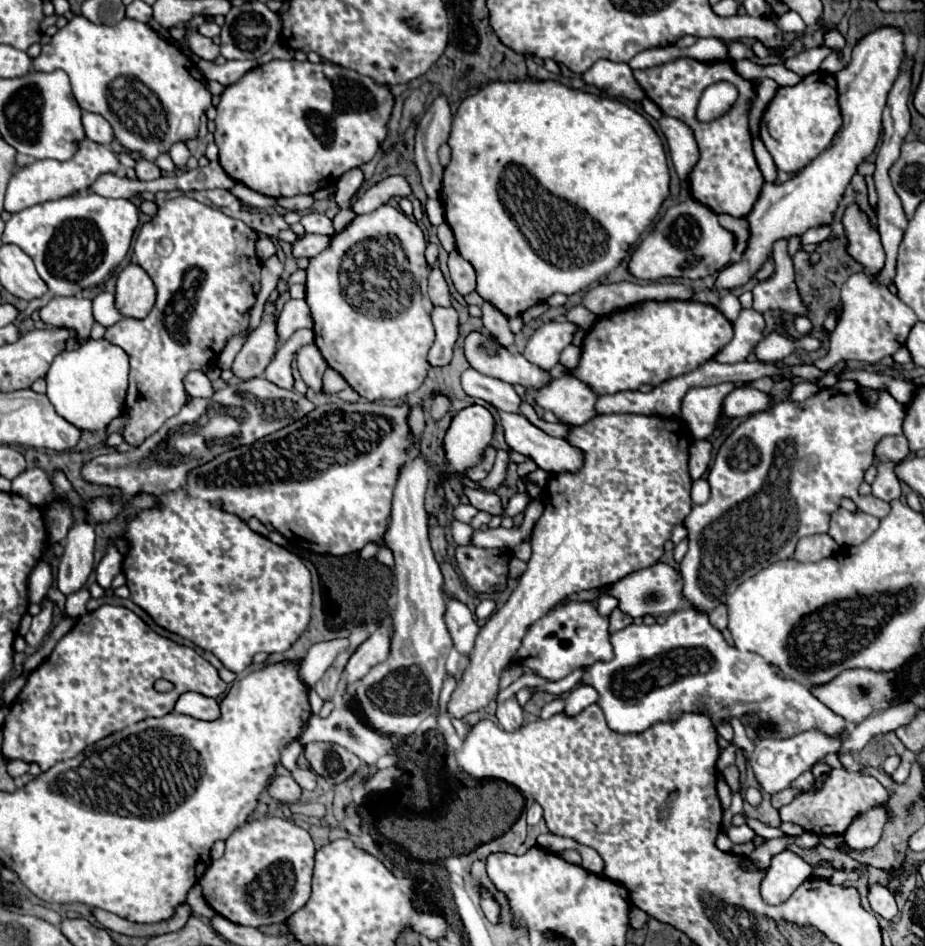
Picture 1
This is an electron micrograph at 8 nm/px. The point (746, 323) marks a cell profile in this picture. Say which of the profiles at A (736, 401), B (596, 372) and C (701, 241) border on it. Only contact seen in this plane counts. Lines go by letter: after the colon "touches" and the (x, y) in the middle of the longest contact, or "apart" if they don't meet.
A: apart
B: touches (727, 343)
C: apart

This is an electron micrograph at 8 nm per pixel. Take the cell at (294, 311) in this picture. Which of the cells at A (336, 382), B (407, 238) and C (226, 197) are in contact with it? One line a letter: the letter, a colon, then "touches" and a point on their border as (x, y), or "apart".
A: apart
B: touches (310, 313)
C: apart

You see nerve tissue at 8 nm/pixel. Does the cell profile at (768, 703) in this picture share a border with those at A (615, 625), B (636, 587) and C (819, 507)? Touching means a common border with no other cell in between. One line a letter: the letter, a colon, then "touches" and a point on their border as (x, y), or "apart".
A: touches (621, 628)
B: touches (680, 610)
C: touches (700, 611)

